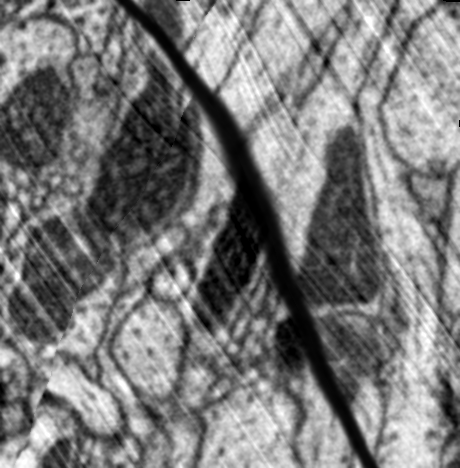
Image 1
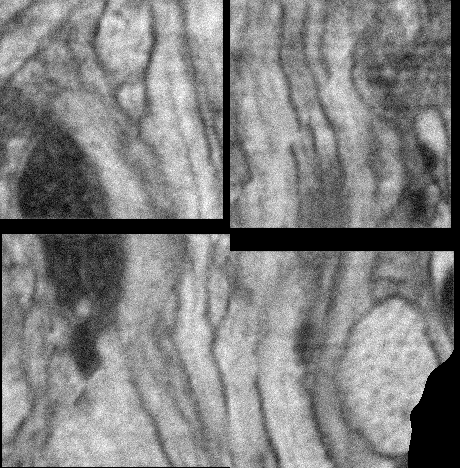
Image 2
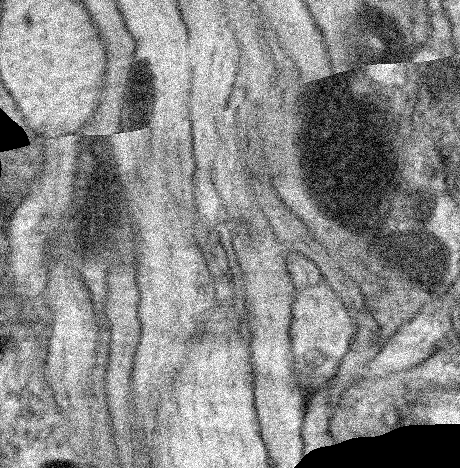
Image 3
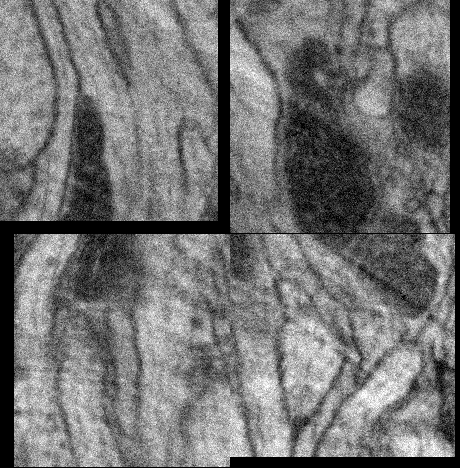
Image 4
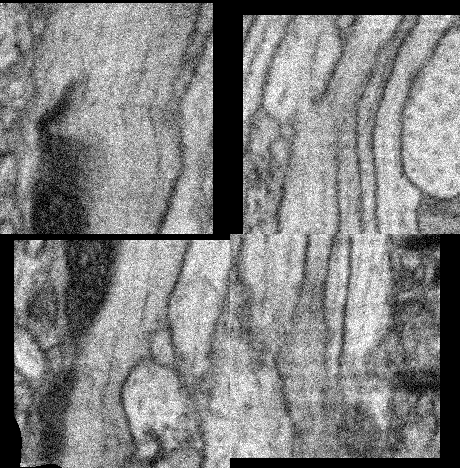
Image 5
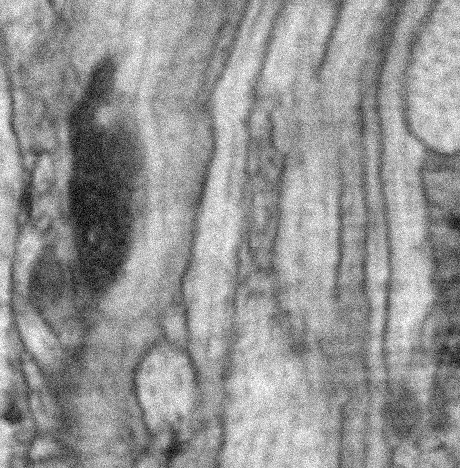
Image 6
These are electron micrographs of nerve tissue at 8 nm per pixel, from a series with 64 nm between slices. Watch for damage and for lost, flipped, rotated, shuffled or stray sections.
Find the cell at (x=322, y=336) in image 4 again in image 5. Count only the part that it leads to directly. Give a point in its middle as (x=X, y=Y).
(x=158, y=405)

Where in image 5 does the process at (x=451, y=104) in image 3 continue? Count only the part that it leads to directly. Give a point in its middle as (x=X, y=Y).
(x=2, y=22)

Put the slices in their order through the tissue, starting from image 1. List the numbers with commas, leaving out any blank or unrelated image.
1, 4, 3, 2, 6, 5

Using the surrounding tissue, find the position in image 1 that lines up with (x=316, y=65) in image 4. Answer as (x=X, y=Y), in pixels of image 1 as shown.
(x=144, y=73)

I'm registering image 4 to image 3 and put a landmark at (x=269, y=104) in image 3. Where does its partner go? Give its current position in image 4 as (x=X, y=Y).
(x=262, y=135)

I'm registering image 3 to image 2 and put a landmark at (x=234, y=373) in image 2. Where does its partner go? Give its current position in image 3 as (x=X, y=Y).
(x=210, y=45)

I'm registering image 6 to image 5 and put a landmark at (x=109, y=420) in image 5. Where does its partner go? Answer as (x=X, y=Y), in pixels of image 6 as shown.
(x=123, y=408)

